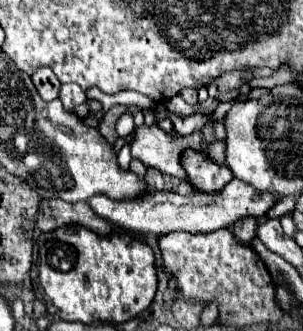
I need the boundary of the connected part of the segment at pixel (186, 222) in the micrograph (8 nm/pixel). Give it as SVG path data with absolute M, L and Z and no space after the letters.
M234 178L230 183L224 185L220 191L214 193L202 193L194 191L194 195L178 195L172 191L148 191L136 199L122 199L114 201L106 195L94 195L94 199L88 201L88 205L104 219L112 221L124 231L130 233L158 233L158 235L168 235L172 231L188 231L188 233L206 233L206 231L216 231L220 227L230 227L232 223L244 219L244 217L254 217L260 219L272 209L276 203L276 197L258 191L248 183L242 183L240 179Z

